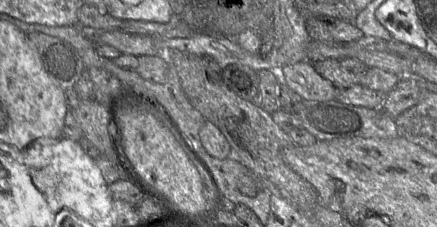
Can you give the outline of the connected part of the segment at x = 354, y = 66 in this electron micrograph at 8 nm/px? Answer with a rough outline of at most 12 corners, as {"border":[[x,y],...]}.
{"border":[[354,57],[329,58],[314,69],[339,90],[359,84],[367,67]]}

